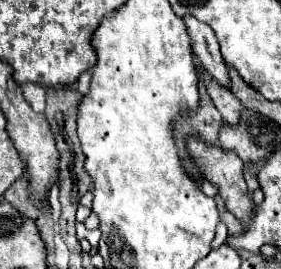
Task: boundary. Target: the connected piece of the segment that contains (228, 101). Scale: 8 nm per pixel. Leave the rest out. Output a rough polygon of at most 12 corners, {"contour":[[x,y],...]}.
{"contour":[[208,81],[212,97],[222,119],[236,125],[242,111],[240,101],[230,89]]}

